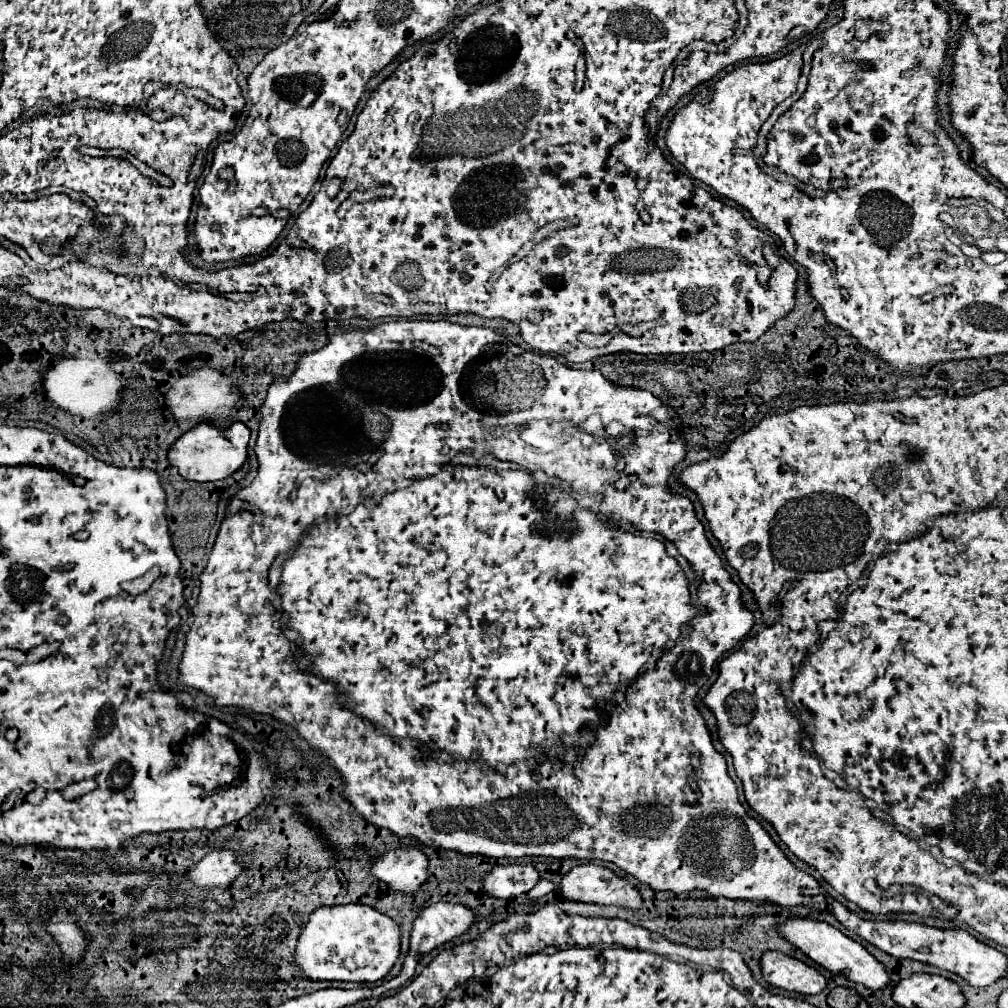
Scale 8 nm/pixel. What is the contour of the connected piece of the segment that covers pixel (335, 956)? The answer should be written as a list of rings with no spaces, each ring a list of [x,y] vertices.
[[[334,905],[334,907],[316,909],[314,913],[310,913],[310,921],[302,929],[298,945],[296,945],[296,963],[298,963],[300,971],[312,981],[376,983],[390,973],[398,955],[400,955],[398,923],[368,905]]]

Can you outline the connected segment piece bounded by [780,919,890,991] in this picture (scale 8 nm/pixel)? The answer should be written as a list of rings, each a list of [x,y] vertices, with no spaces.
[[[786,919],[784,925],[780,925],[780,935],[784,935],[790,943],[794,943],[800,951],[804,951],[812,961],[822,965],[834,975],[850,977],[850,981],[860,983],[872,991],[880,991],[890,987],[890,975],[884,971],[880,961],[876,961],[860,943],[846,937],[836,927],[824,923],[824,921],[812,921],[812,919]]]

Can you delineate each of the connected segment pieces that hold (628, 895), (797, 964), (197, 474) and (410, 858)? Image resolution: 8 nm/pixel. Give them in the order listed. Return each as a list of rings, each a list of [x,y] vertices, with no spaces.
[[[594,863],[576,865],[568,871],[560,881],[560,893],[568,901],[620,905],[628,909],[642,907],[642,897],[632,883],[618,877],[608,867]]]
[[[766,951],[760,961],[764,979],[780,989],[804,993],[804,995],[816,995],[826,989],[826,979],[816,969],[808,967],[806,963],[788,957],[780,951]]]
[[[200,423],[184,433],[168,451],[170,463],[184,479],[192,481],[218,481],[236,473],[248,459],[250,429],[244,423],[232,423],[228,429],[216,429],[212,423]]]
[[[392,849],[374,859],[372,875],[398,891],[416,891],[428,877],[428,859],[420,849]]]

